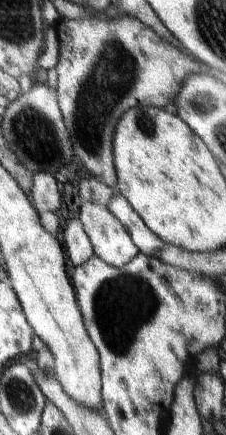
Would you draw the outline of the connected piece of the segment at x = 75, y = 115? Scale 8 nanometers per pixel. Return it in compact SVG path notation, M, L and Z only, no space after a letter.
M130 16L109 18L110 22L86 18L85 20L60 19L55 24L55 32L60 40L60 58L55 66L58 75L56 88L57 102L63 117L63 124L69 135L74 154L80 158L82 166L93 178L112 188L119 195L118 180L113 158L113 137L120 118L132 108L150 106L164 109L175 101L180 84L191 73L208 73L192 57L177 50L157 36L148 26Z

